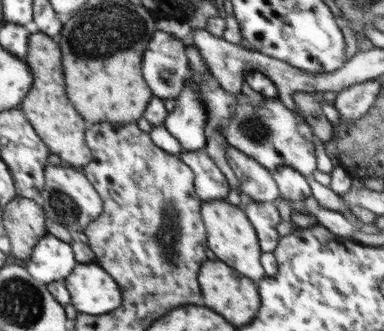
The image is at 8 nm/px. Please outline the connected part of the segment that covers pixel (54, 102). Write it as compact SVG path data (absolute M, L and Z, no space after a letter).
M42 32L31 33L29 37L29 53L24 59L34 73L33 89L26 94L25 101L19 106L26 113L26 119L34 127L37 135L44 140L46 147L54 153L57 162L78 168L86 166L93 158L84 139L88 123L76 113L76 109L66 99L66 81L62 71L62 51L60 45L52 41L52 37Z

